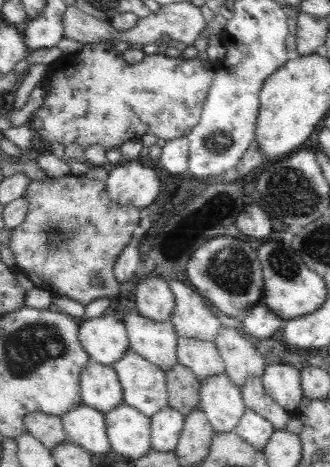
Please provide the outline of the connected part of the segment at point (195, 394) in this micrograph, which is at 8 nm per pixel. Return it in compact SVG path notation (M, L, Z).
M180 363L165 372L169 388L169 405L186 416L199 408L200 379L193 369Z

